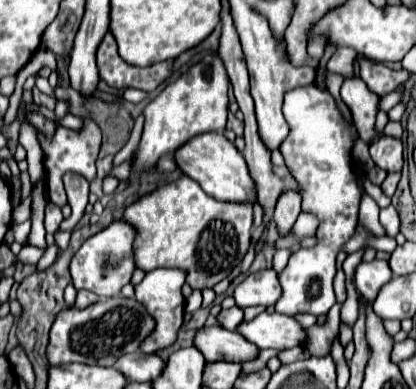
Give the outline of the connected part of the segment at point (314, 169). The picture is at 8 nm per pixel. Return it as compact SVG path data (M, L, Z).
M316 85L296 87L284 95L284 117L290 125L290 135L280 145L286 167L302 185L302 209L320 217L318 245L312 249L298 249L288 267L280 273L282 297L276 303L276 313L298 315L326 315L328 309L336 303L332 291L332 279L336 273L336 255L342 249L344 241L354 233L358 223L358 205L360 205L360 187L354 175L354 163L350 159L352 139L356 129L348 127L342 119L332 95L320 91Z

